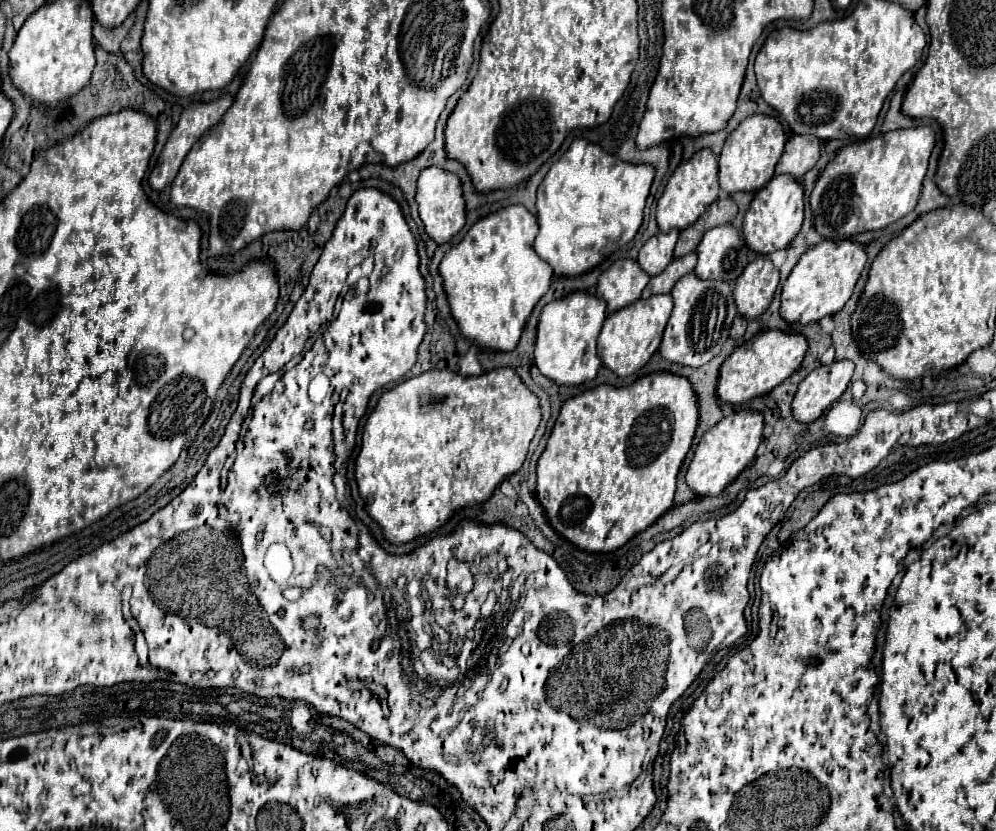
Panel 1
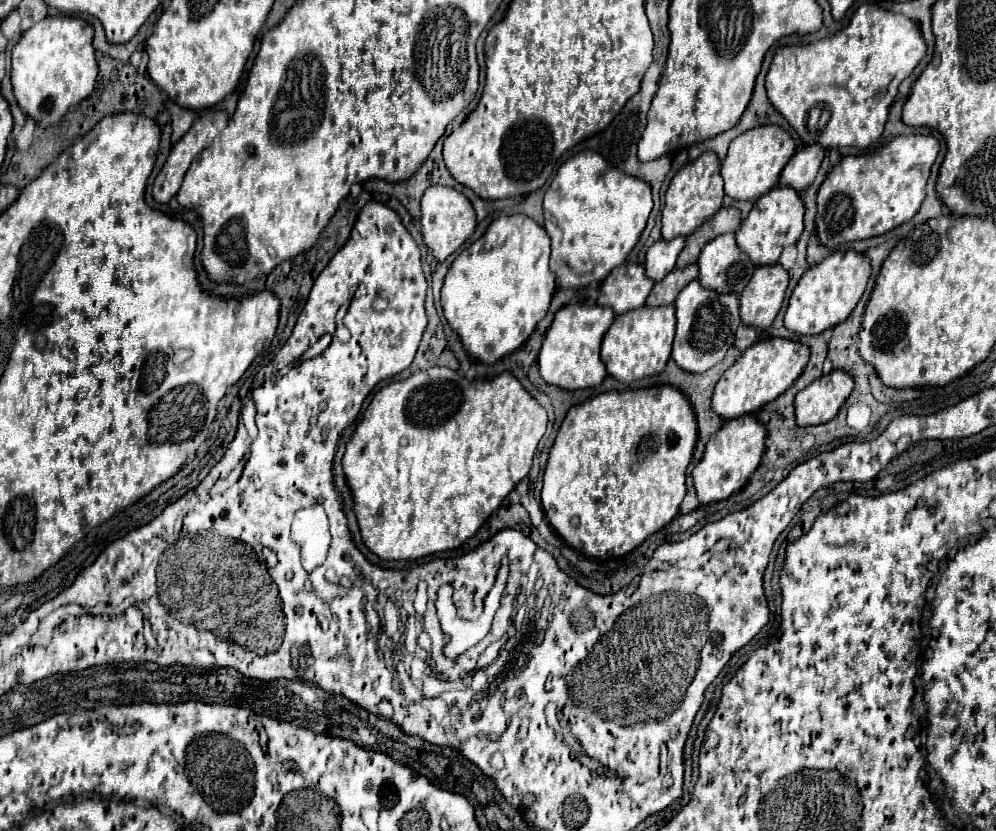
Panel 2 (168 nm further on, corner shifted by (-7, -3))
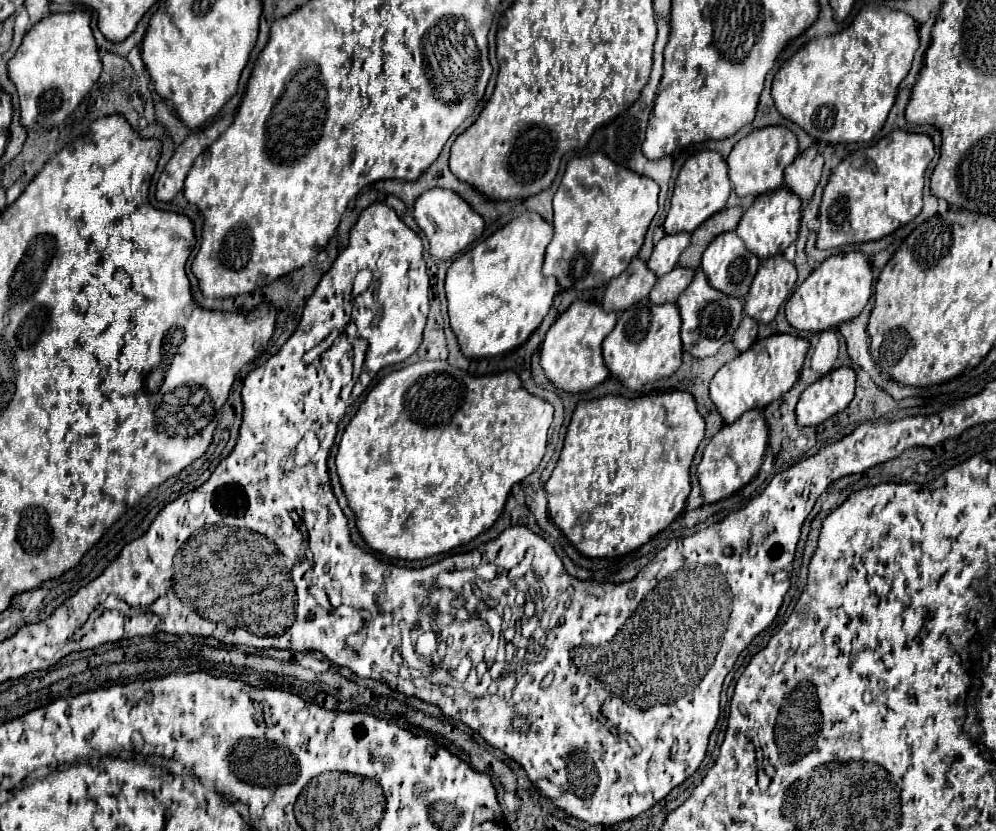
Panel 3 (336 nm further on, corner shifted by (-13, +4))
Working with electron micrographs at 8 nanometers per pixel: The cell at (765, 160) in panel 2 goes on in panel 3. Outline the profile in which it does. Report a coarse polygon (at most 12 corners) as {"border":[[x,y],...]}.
{"border":[[787,127],[743,137],[727,157],[739,197],[783,185],[799,153]]}

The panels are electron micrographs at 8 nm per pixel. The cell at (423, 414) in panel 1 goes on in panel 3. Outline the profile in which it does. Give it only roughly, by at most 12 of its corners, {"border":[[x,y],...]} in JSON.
{"border":[[387,373],[335,457],[363,541],[469,543],[539,467],[517,373]]}

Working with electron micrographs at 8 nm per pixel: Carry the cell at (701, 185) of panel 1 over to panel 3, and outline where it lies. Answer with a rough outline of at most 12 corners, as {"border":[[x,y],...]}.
{"border":[[717,151],[685,161],[665,233],[693,233],[727,205],[731,179]]}

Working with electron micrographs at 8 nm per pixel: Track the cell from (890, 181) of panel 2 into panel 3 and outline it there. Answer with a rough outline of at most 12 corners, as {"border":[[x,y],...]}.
{"border":[[895,129],[831,173],[815,247],[913,221],[935,147]]}

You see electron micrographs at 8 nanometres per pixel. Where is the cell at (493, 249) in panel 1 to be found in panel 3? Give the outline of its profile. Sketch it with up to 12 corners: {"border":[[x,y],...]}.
{"border":[[523,213],[447,269],[467,359],[521,347],[559,291]]}

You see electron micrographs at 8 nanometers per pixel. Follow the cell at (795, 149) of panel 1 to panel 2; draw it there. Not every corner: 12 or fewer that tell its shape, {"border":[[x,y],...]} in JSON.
{"border":[[819,144],[799,148],[781,172],[781,186],[803,192],[825,158]]}

